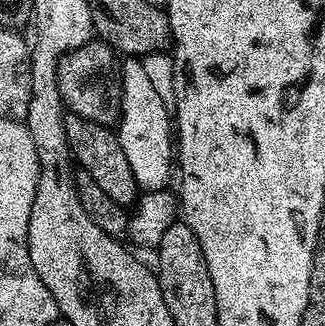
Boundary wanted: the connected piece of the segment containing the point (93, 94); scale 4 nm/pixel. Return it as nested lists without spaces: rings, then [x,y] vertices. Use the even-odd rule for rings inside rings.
[[[95,38],[83,48],[60,56],[59,89],[64,105],[74,115],[98,124],[114,125],[122,114],[123,94],[123,66],[116,49]]]

